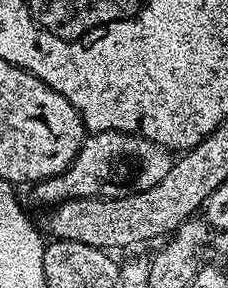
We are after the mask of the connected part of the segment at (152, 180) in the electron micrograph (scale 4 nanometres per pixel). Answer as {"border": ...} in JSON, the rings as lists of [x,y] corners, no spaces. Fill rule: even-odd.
{"border":[[[96,130],[84,137],[79,155],[71,161],[69,168],[65,168],[65,172],[34,183],[28,189],[31,191],[28,192],[27,198],[33,205],[47,206],[46,208],[60,206],[62,202],[74,198],[128,198],[161,184],[161,180],[165,180],[165,175],[169,173],[172,161],[172,151],[153,140],[140,138],[138,134],[123,134],[119,130]]]}

